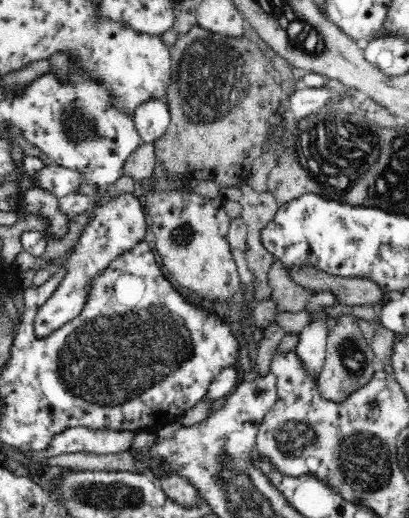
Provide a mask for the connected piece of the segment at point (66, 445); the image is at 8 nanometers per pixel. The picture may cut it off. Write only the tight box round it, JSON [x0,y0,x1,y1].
[32,428,133,459]

